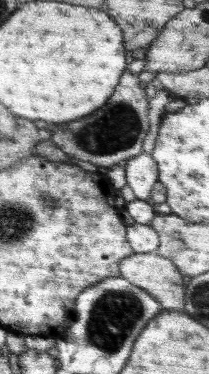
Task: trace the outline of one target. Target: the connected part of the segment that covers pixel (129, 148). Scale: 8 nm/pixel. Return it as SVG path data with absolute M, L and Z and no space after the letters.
M125 70L120 77L114 95L106 101L104 107L96 111L96 115L66 122L63 125L50 124L52 128L51 141L68 157L82 159L94 165L111 168L120 161L126 161L143 153L143 143L148 133L149 97L140 86L138 76L130 75Z

